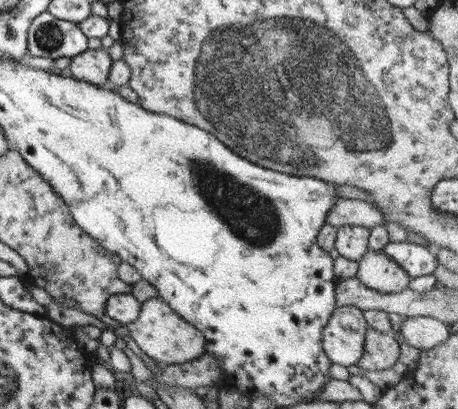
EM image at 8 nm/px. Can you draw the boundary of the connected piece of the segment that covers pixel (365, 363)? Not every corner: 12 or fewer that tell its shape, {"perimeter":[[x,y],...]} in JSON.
{"perimeter":[[367,327],[363,370],[386,370],[400,356],[393,334]]}

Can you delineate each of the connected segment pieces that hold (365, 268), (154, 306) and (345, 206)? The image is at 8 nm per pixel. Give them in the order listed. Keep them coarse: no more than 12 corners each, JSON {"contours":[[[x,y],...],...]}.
{"contours":[[[385,252],[358,260],[357,279],[378,292],[400,292],[411,276]],[[165,300],[124,328],[163,367],[202,356],[206,339]],[[340,198],[327,222],[372,229],[384,215],[371,202]]]}

